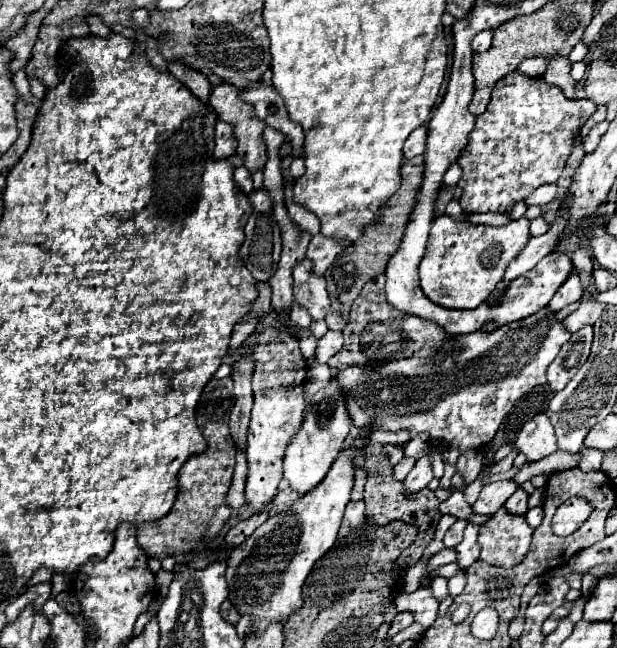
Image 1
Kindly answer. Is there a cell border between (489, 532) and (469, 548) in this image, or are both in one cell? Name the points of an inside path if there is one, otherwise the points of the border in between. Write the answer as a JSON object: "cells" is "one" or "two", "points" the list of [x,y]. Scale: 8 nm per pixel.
{"cells":"two","points":[[479,560],[481,547],[479,544],[478,535],[481,526]]}

